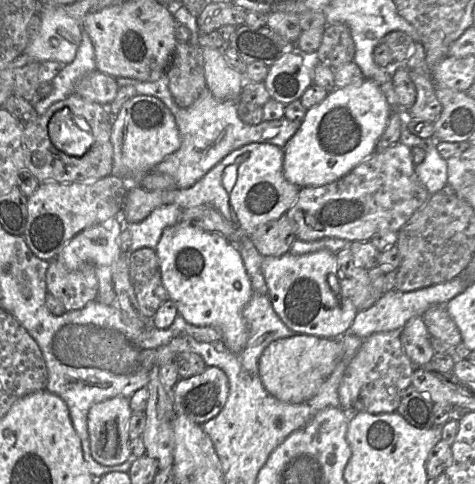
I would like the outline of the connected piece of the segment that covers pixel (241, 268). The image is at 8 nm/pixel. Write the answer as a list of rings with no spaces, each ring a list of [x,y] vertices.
[[[180,221],[164,229],[155,251],[159,259],[163,285],[169,299],[175,303],[178,313],[194,326],[217,328],[226,347],[233,353],[241,352],[248,339],[243,309],[254,291],[238,248],[219,233],[206,232]]]

